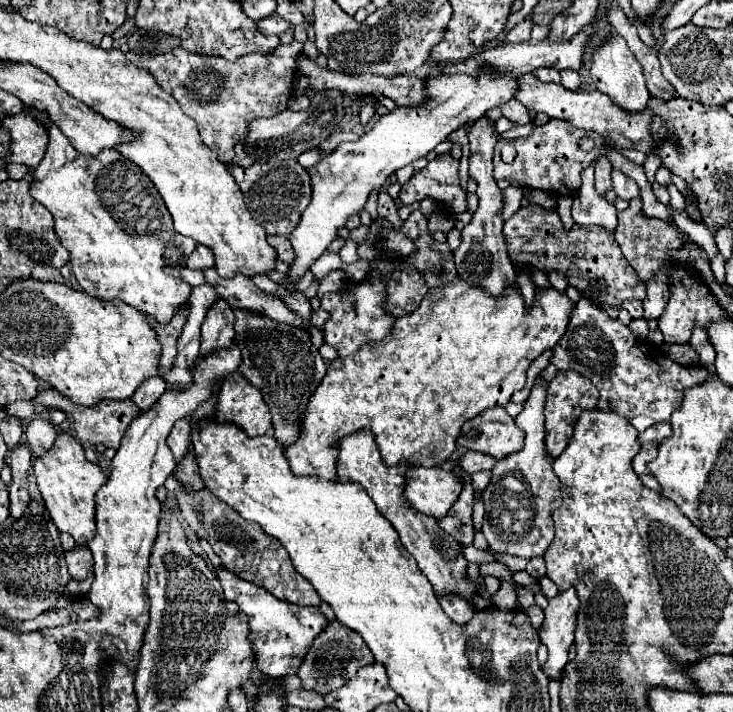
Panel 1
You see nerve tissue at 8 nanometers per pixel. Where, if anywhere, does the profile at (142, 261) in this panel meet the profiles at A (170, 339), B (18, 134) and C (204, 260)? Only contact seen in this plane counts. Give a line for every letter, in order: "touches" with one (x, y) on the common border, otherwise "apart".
A: touches (164, 323)
B: touches (47, 142)
C: touches (189, 255)

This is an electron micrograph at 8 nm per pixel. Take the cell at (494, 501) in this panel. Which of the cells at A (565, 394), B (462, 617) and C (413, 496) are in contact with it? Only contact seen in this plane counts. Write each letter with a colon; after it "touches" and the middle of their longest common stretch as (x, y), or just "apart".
A: touches (544, 423)
B: apart
C: apart

